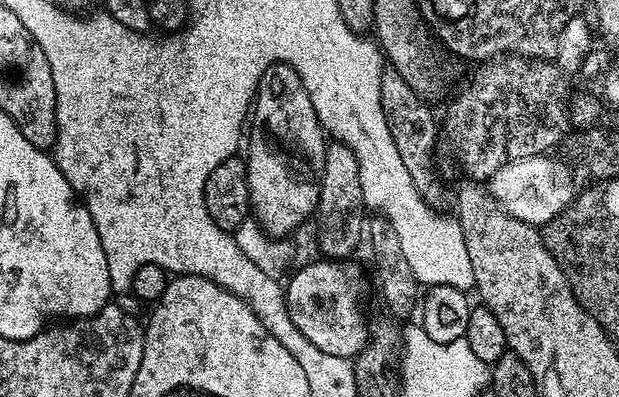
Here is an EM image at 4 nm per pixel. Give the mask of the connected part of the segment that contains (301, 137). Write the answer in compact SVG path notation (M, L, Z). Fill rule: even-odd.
M280 64L267 75L266 84L261 85L254 109L250 114L250 133L246 138L246 161L248 164L248 187L250 188L251 213L260 227L274 239L283 239L292 234L308 217L317 213L320 205L320 183L318 168L324 165L326 135L320 127L314 104L301 86L296 72Z

